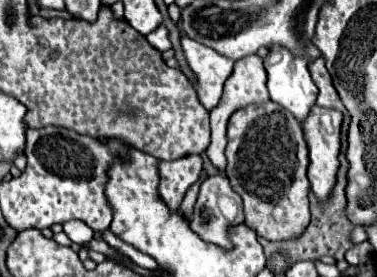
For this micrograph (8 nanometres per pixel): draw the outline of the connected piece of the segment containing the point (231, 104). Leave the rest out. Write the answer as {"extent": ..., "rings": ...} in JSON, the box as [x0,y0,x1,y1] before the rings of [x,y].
{"extent":[206,56,268,174],"rings":[[[246,56],[246,58],[240,58],[234,66],[234,72],[232,76],[226,80],[224,84],[224,98],[222,102],[218,104],[218,108],[214,108],[210,112],[210,126],[212,126],[212,142],[206,150],[206,156],[208,160],[212,162],[212,166],[222,174],[224,168],[226,168],[226,156],[224,156],[224,146],[226,146],[226,124],[232,116],[232,112],[236,112],[238,108],[242,106],[248,106],[248,104],[262,104],[262,102],[268,102],[268,90],[266,90],[266,70],[264,70],[264,64],[262,64],[262,58],[260,56]]]}

